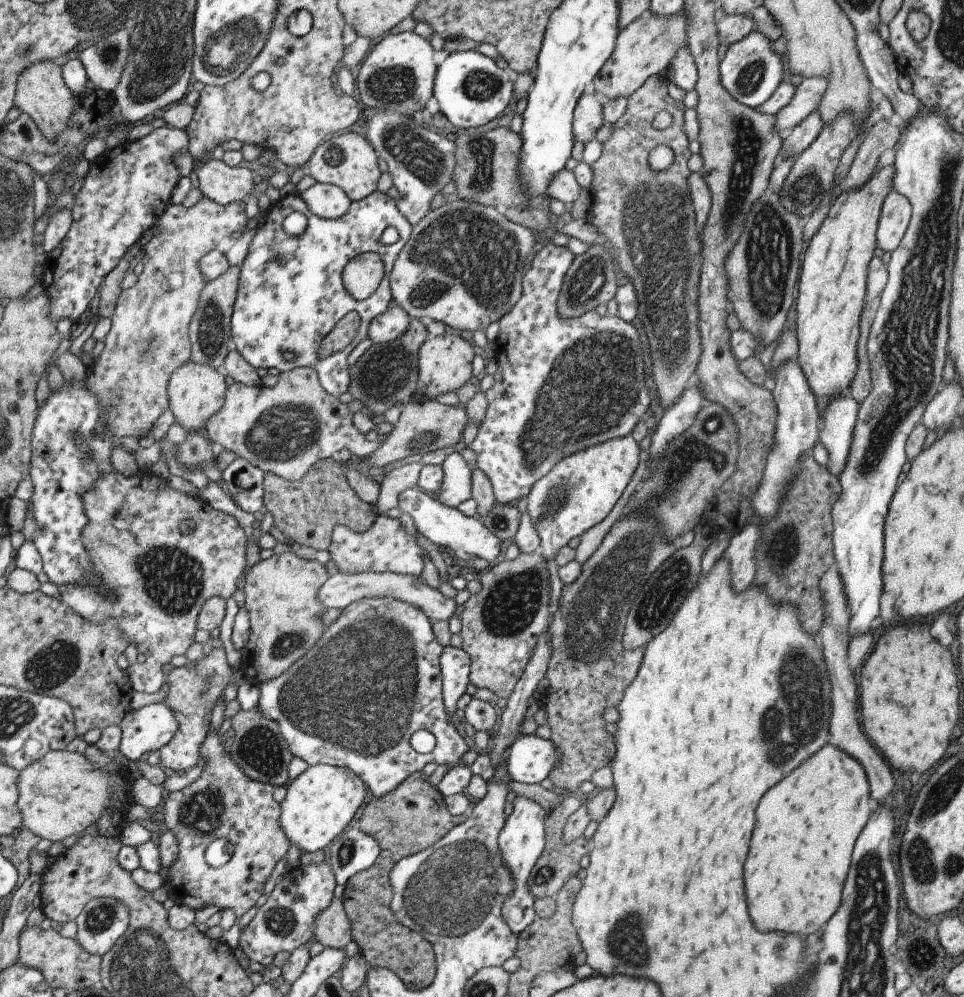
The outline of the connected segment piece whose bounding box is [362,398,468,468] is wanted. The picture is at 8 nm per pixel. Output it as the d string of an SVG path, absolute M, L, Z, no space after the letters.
M414 399L407 403L400 412L398 421L393 424L392 430L371 454L367 454L362 461L364 466L375 468L395 462L398 458L405 458L411 454L425 454L439 448L453 450L460 446L461 434L467 422L465 405L447 406L437 401Z

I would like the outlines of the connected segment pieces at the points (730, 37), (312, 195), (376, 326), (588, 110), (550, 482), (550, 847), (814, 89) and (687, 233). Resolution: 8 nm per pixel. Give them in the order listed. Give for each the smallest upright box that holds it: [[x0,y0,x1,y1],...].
[[714,8,754,46],[299,183,350,219],[367,305,409,345],[572,94,603,144],[525,433,643,630],[527,798,591,898],[773,76,827,136],[587,75,701,411]]

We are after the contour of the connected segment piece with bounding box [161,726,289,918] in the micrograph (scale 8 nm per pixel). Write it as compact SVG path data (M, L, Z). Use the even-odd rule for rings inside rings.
M207 726L207 734L205 734L205 738L203 738L203 742L201 742L201 746L198 749L198 756L204 759L204 770L200 773L200 775L190 784L183 787L177 791L164 792L162 797L162 812L163 819L161 823L165 826L166 830L169 832L173 832L175 834L175 838L177 841L178 851L177 858L173 860L175 864L171 864L171 868L169 868L169 882L167 882L166 888L166 896L173 900L175 905L185 905L185 908L193 909L193 912L197 912L197 909L205 908L206 905L217 905L217 908L227 908L227 910L232 910L237 918L239 918L242 914L245 914L249 908L254 906L255 900L261 896L261 894L269 887L269 882L271 878L275 875L276 870L278 870L279 860L282 860L284 854L289 850L289 842L287 842L287 838L285 838L285 834L283 834L283 830L281 828L281 824L279 823L279 813L280 813L280 805L278 805L272 797L272 790L274 787L271 784L265 784L265 782L257 782L257 780L251 780L251 778L247 778L239 768L237 768L237 764L231 760L231 756L229 756L229 750L227 748L227 737L221 738L218 734L219 728L216 730L212 730L211 733L208 733ZM218 839L226 839L231 844L231 848L233 851L231 852L231 858L223 864L223 866L219 866L217 868L207 866L207 862L205 862L204 854L205 848L215 840Z

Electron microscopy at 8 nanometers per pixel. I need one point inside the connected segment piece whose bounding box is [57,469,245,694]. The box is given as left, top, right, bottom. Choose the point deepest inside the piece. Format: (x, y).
(159, 578)

